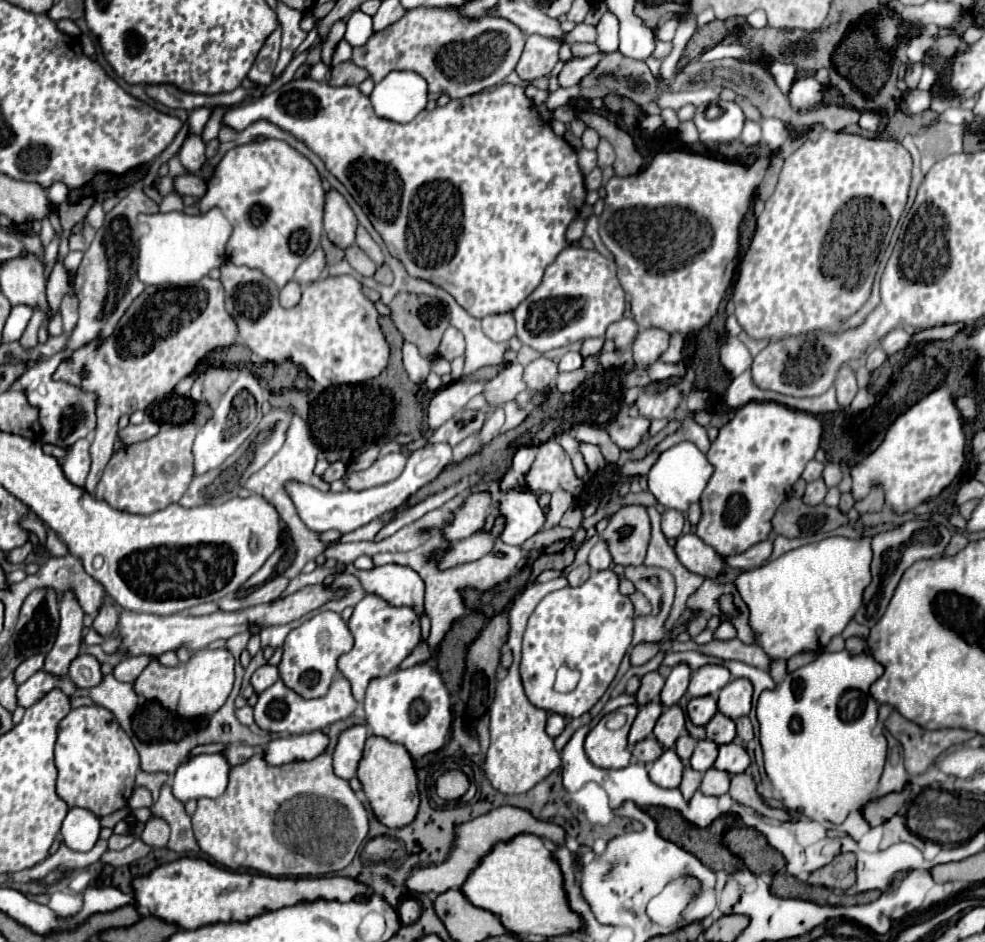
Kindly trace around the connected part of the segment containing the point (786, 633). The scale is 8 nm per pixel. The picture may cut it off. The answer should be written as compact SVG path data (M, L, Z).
M833 536L739 574L735 584L751 610L751 628L765 654L787 660L799 652L821 652L859 610L863 590L871 582L869 564L871 538L849 540Z

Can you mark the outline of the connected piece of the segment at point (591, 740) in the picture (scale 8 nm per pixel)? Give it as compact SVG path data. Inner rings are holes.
M623 706L615 714L625 716L625 724L619 728L609 728L609 716L603 716L599 724L587 736L587 758L599 768L625 768L631 764L631 752L627 748L627 734L637 716L637 706Z

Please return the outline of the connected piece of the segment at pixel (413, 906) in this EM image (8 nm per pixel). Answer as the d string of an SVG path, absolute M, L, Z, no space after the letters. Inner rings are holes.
M405 898L399 908L397 908L397 914L399 914L399 920L401 924L413 924L419 914L421 914L421 908L419 908L419 902L415 898Z

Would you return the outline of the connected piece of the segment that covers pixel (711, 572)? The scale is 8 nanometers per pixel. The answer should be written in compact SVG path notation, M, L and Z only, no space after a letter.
M681 534L675 542L675 554L687 570L707 578L715 578L725 570L723 558L695 534Z

